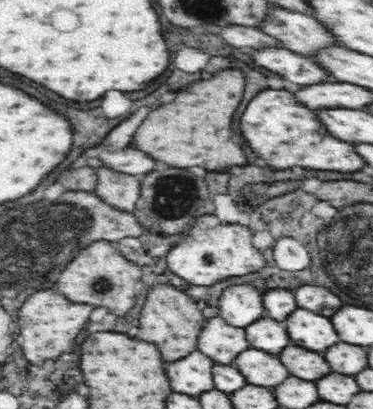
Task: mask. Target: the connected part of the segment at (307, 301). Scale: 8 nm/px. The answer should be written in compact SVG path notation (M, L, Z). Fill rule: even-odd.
M300 286L296 288L294 296L298 308L306 308L322 316L332 316L342 306L342 300L336 298L336 294L320 286Z

